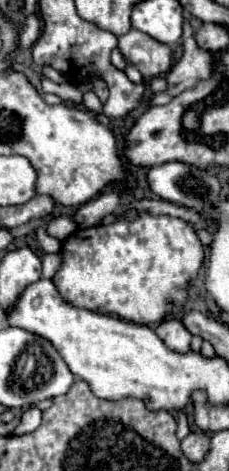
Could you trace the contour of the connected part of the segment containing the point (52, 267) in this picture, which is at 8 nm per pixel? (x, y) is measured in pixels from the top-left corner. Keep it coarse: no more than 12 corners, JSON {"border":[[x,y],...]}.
{"border":[[44,255],[42,279],[52,279],[60,267],[60,255]]}

